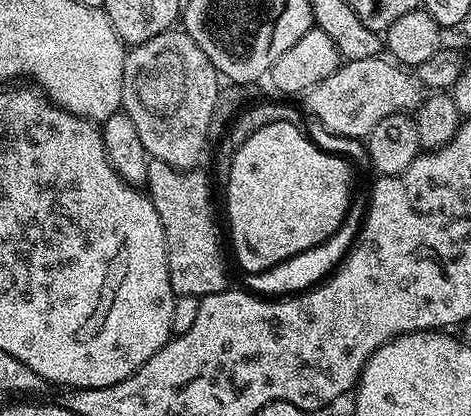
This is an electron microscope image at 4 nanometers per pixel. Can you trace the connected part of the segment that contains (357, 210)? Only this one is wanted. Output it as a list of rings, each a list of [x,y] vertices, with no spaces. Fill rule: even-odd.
[[[359,198],[352,199],[351,205],[347,208],[345,218],[338,230],[328,240],[273,266],[264,272],[257,272],[246,277],[246,287],[255,294],[266,294],[271,298],[283,298],[288,294],[302,294],[315,287],[324,278],[331,275],[339,267],[344,256],[351,250],[355,243],[355,237],[359,235],[363,227],[363,218],[367,214],[367,205]]]

